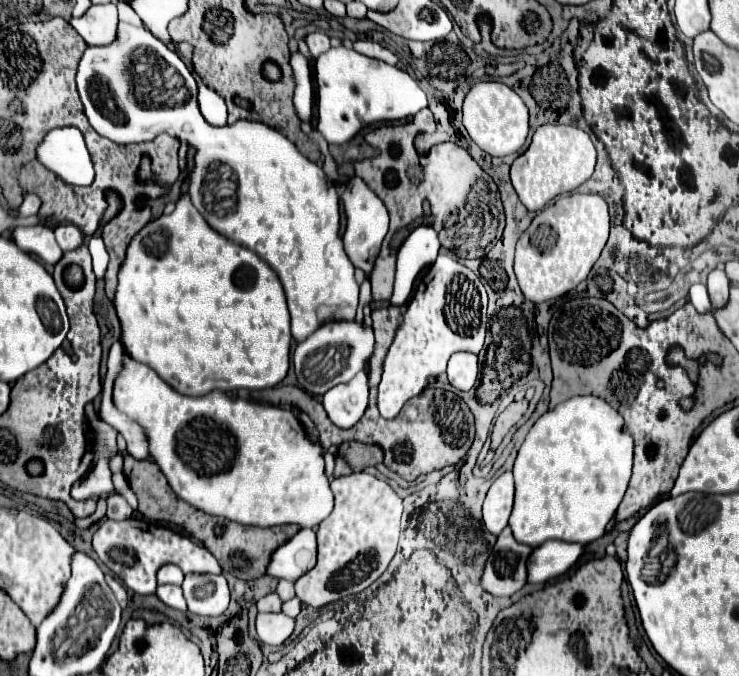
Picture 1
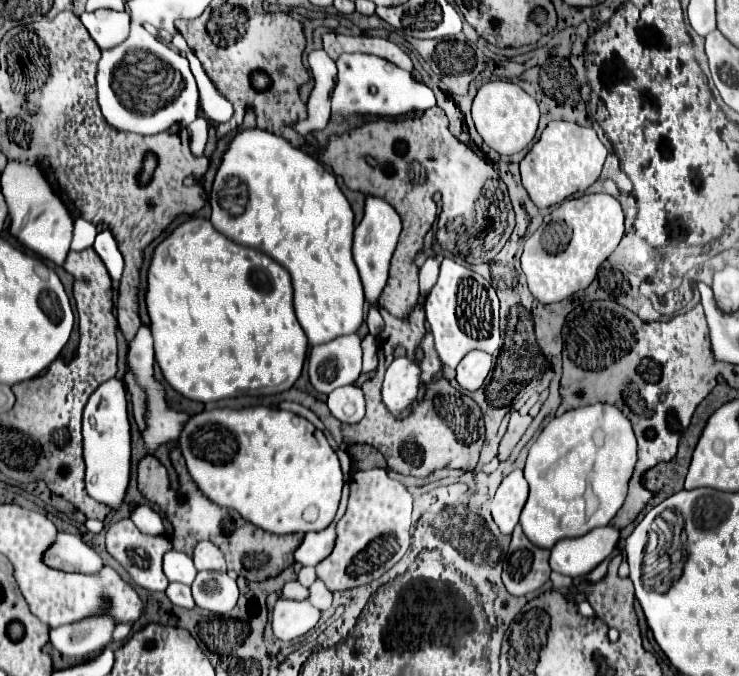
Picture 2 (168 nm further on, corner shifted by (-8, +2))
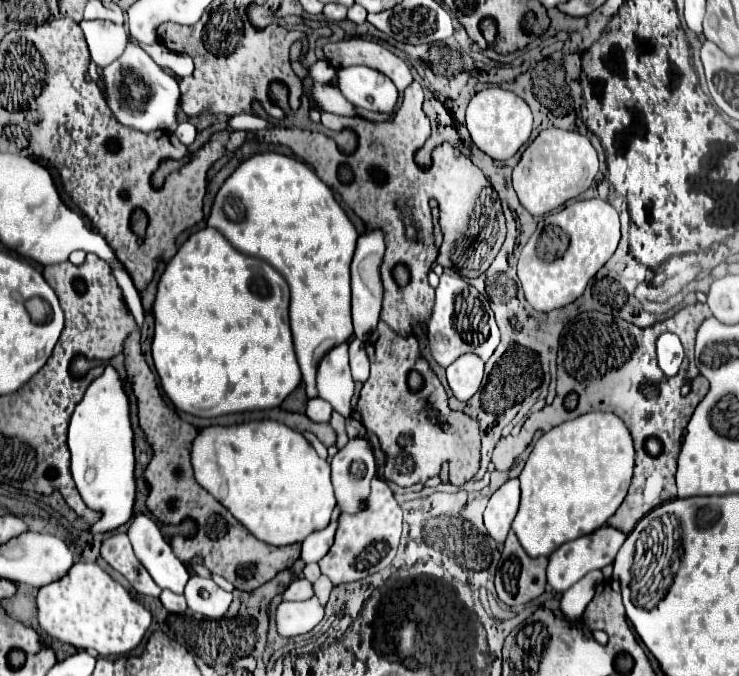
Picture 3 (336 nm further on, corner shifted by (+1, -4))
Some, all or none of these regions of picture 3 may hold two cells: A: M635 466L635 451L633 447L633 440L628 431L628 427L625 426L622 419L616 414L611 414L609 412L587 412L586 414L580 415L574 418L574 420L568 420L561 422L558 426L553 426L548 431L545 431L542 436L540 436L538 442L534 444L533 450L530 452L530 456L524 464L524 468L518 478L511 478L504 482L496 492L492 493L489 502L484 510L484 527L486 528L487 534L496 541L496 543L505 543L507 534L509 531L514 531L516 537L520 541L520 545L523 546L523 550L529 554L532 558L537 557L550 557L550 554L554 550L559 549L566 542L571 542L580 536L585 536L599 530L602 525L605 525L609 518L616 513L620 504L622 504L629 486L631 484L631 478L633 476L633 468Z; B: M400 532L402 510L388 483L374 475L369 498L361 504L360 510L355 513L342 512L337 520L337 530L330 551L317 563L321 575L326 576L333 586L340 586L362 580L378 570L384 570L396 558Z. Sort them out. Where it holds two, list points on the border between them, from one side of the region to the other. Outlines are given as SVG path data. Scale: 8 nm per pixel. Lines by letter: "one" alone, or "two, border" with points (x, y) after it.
A: two, border (519, 478), (520, 496), (518, 509), (510, 524), (511, 530)
B: one

